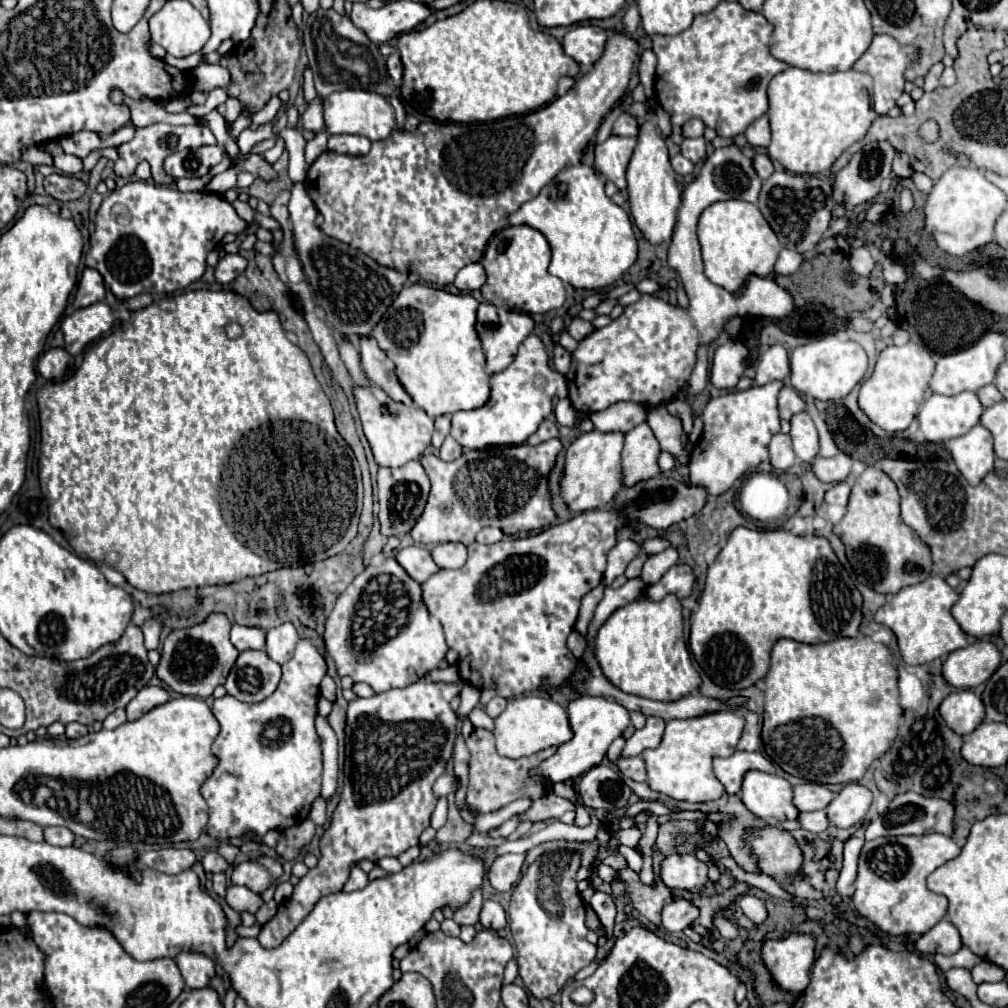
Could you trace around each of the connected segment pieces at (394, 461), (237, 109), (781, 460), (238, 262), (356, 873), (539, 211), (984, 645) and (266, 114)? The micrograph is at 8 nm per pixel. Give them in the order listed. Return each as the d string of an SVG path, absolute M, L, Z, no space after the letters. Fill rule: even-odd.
M355 387L355 399L357 399L357 409L359 417L363 423L365 437L373 449L377 465L383 467L401 467L407 461L419 459L425 449L431 443L431 433L433 433L433 419L419 407L403 405L393 401L383 389L379 387Z
M231 97L231 99L227 99L225 103L221 103L221 105L217 107L217 111L223 115L225 123L231 125L231 123L239 117L239 113L241 113L241 105L239 105L239 101L235 101L235 99Z
M777 433L769 443L769 457L771 457L771 465L777 473L793 467L795 453L793 453L793 447L791 447L791 437Z
M239 253L235 255L225 255L217 267L215 267L215 279L217 283L225 285L225 283L231 283L239 273L243 273L243 269L247 267L247 259L243 259Z
M353 867L353 869L351 869L351 877L347 879L343 891L345 891L345 893L349 893L349 891L357 891L357 889L363 889L367 883L369 883L367 873L363 873L359 867Z
M569 165L555 175L555 179L545 185L539 195L521 205L517 213L509 217L509 225L529 225L545 235L551 245L551 265L549 273L559 277L561 281L571 283L577 289L603 289L613 285L637 259L637 239L633 233L633 225L625 209L615 205L603 189L603 181L599 181L597 173L589 165Z
M977 641L953 651L943 661L943 677L949 685L971 689L985 683L1001 663L1001 653L989 641Z
M273 97L269 103L267 103L267 107L263 109L263 111L259 111L255 117L253 117L253 129L257 127L257 125L265 125L265 123L271 123L273 119L275 119L275 107L279 107L281 109L281 101L279 101L279 97Z

